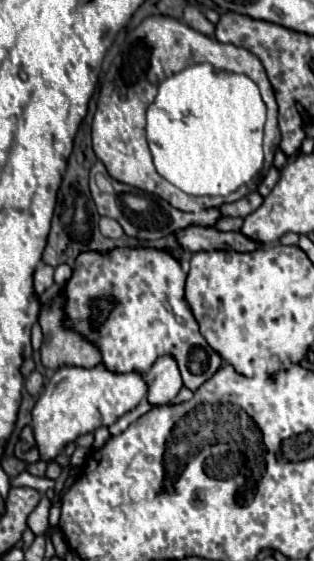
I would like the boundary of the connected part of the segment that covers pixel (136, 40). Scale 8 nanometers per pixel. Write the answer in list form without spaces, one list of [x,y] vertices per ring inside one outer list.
[[[149,16],[135,30],[131,30],[125,36],[125,42],[121,44],[121,48],[107,72],[107,78],[113,84],[113,88],[99,92],[97,112],[95,112],[91,124],[93,152],[105,164],[105,168],[109,170],[109,174],[115,180],[125,182],[129,186],[137,186],[139,190],[157,194],[159,198],[165,198],[171,206],[175,206],[183,212],[199,212],[203,208],[203,200],[181,192],[171,182],[161,178],[161,174],[157,174],[157,170],[153,166],[153,158],[149,154],[147,140],[145,140],[145,110],[153,102],[153,98],[157,94],[157,86],[165,78],[169,78],[169,74],[175,74],[177,70],[183,70],[185,66],[203,64],[203,62],[209,62],[215,68],[245,74],[259,86],[259,90],[263,92],[263,102],[267,106],[267,124],[265,124],[265,142],[263,142],[265,162],[271,164],[271,158],[273,158],[275,150],[279,148],[281,134],[277,128],[275,94],[273,94],[271,82],[263,70],[261,60],[245,48],[239,48],[233,44],[221,44],[215,38],[195,32],[193,28],[189,28],[183,22],[169,18],[169,16]]]

